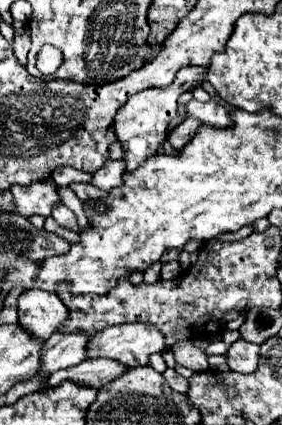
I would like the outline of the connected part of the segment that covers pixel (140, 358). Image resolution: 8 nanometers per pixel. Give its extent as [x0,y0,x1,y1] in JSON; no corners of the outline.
[87,323,165,367]

